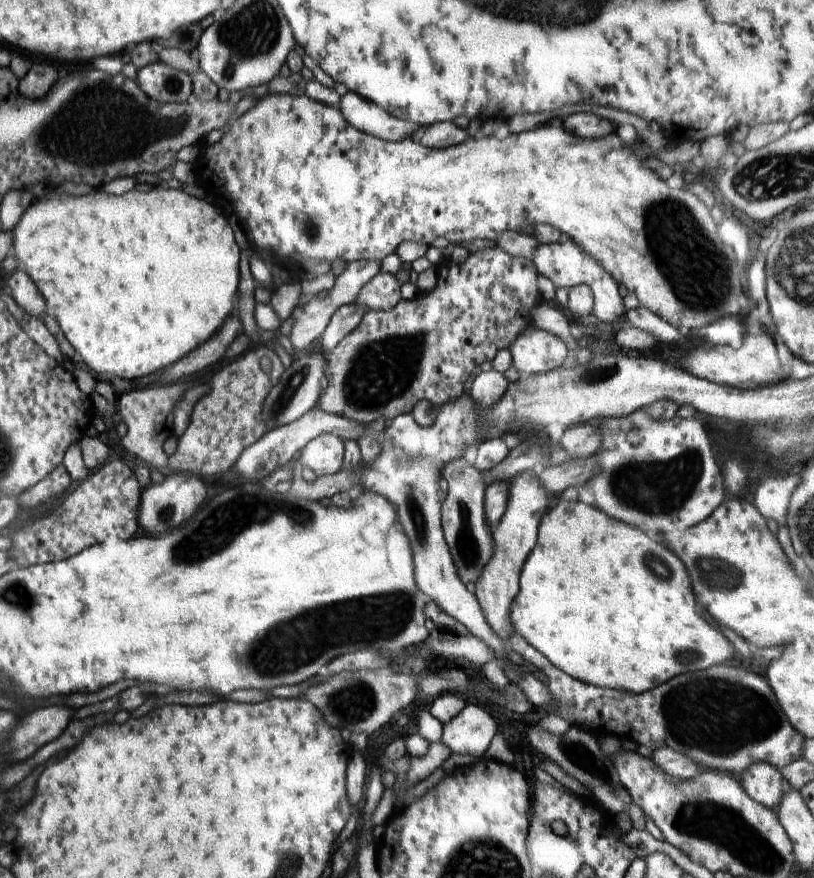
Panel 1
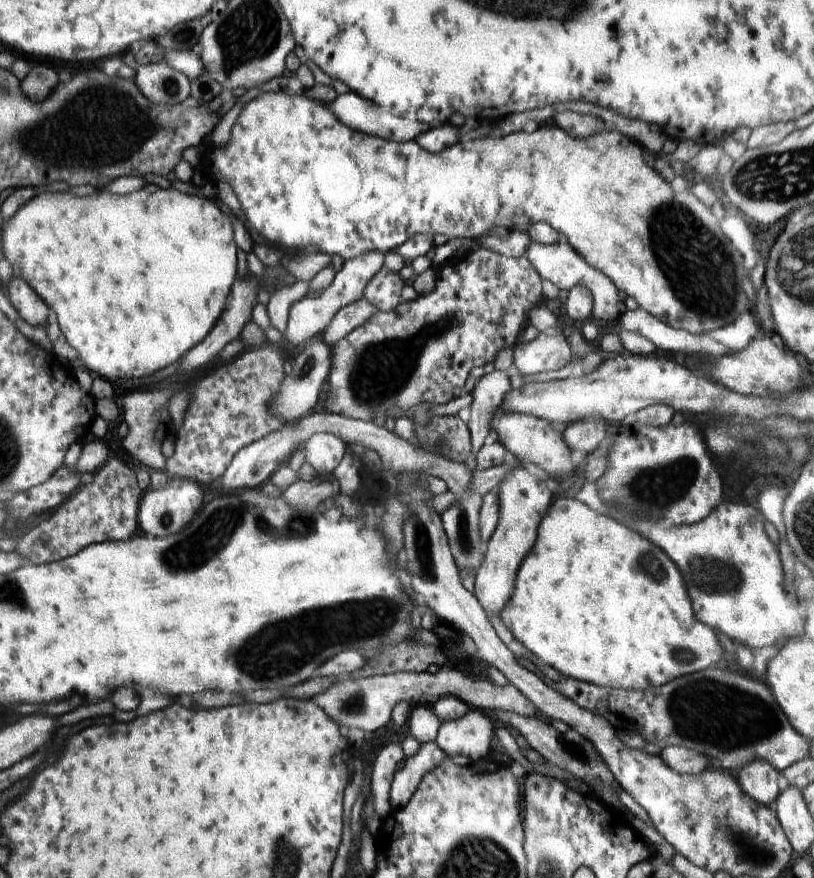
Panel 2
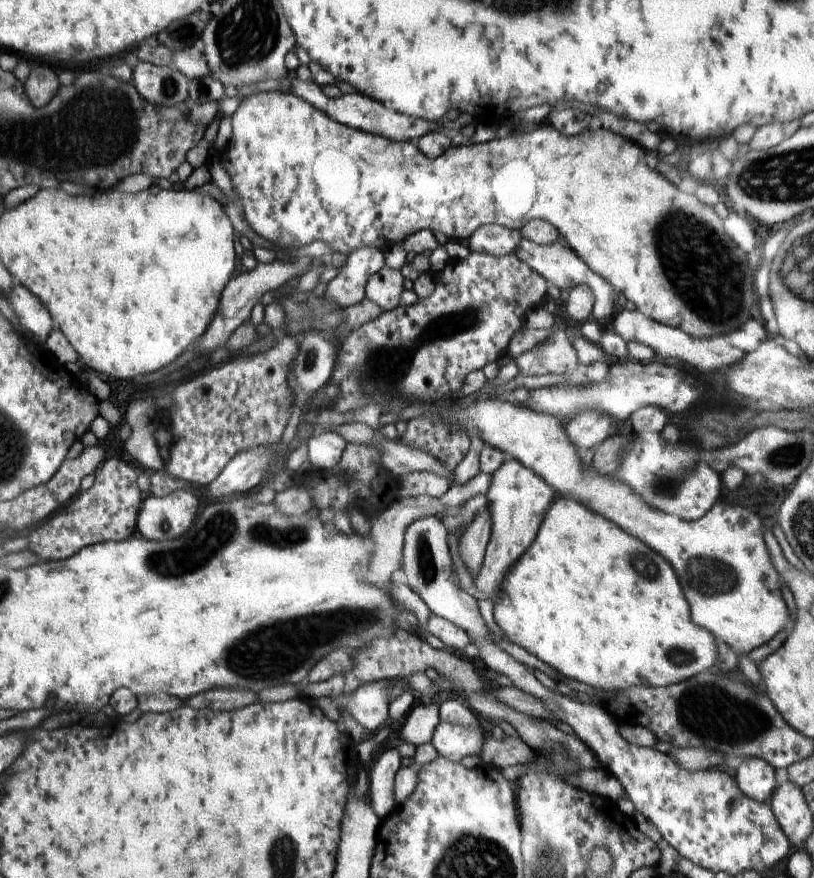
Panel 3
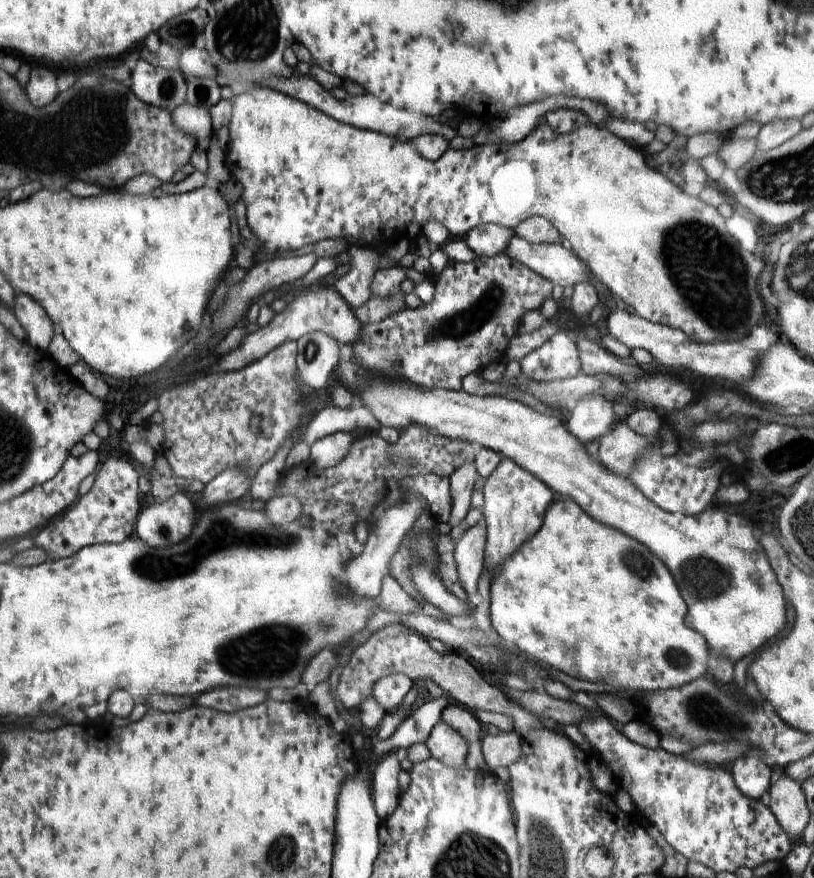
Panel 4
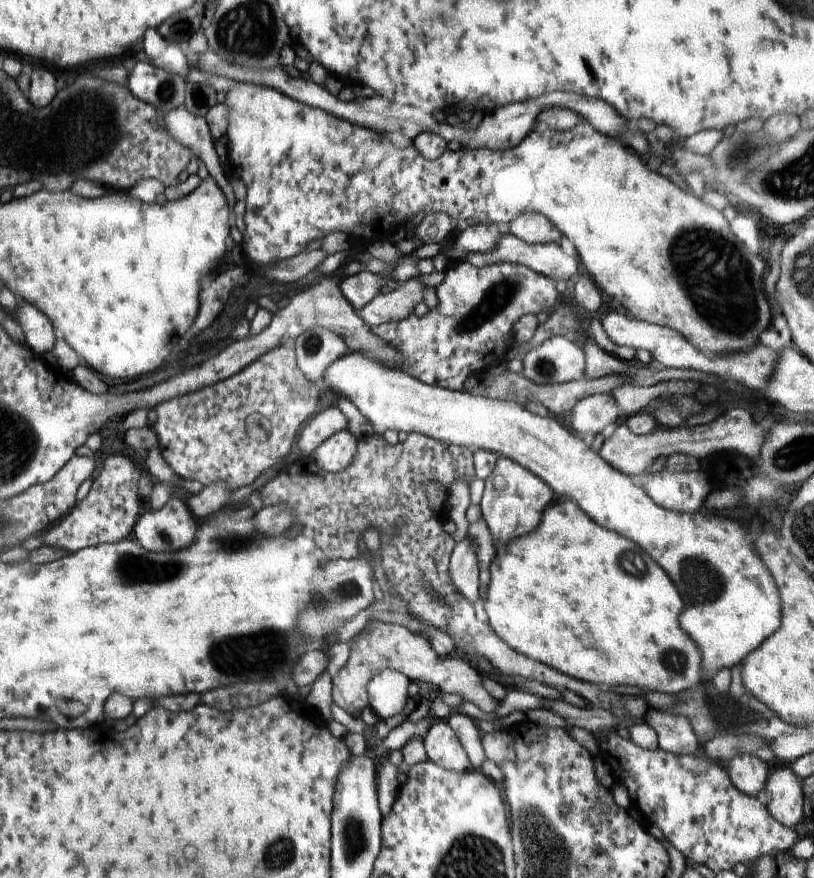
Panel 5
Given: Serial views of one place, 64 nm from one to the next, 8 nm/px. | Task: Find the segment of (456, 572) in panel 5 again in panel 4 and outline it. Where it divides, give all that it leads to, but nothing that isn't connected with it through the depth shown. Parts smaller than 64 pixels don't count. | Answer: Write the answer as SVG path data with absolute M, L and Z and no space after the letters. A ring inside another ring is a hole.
M479 521L475 526L468 528L454 548L458 580L469 597L476 592L484 570L486 527Z

